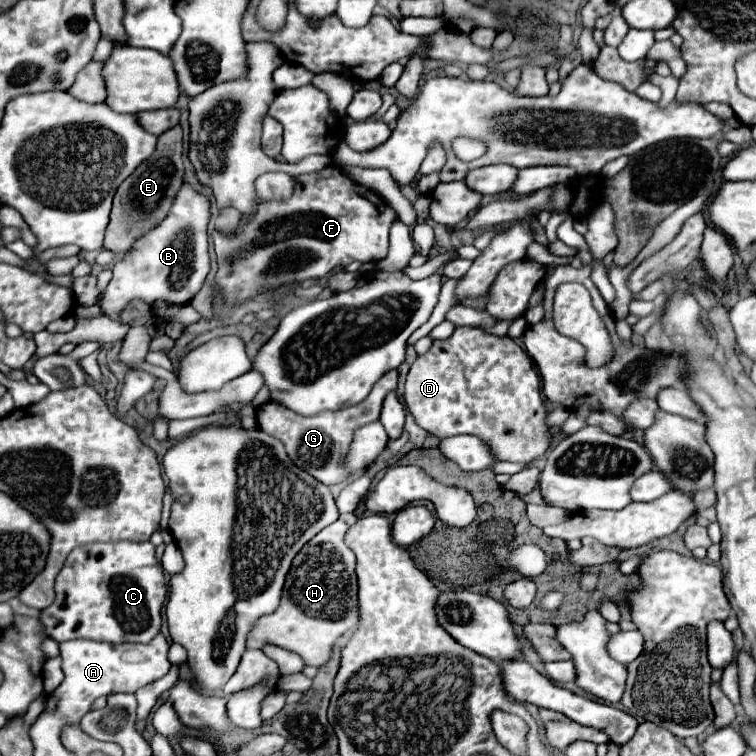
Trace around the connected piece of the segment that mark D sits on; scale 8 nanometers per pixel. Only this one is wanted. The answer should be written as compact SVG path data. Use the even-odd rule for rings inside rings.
M457 327L449 339L433 341L431 349L411 365L403 401L421 429L439 439L475 435L489 445L489 451L497 461L527 465L541 457L551 445L551 427L547 425L547 407L541 395L539 373L533 359L509 337L491 335L475 327Z

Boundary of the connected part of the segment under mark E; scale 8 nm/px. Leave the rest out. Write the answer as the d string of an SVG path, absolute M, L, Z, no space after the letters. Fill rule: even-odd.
M175 125L167 129L163 135L159 135L155 153L143 161L117 189L113 199L113 211L111 221L105 235L105 249L111 249L113 253L125 253L139 237L141 233L149 231L155 223L159 223L173 203L173 195L181 187L183 181L183 141L181 141L181 127Z

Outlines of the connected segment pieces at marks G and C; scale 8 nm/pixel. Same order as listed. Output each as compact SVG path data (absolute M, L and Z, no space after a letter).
M397 369L387 371L373 385L367 399L363 399L359 405L345 407L339 411L321 411L313 417L305 417L305 415L299 415L299 413L287 409L281 403L269 401L269 403L263 403L261 407L257 407L257 423L259 423L261 431L279 439L285 445L289 459L297 467L301 467L303 471L307 471L309 475L313 475L317 481L321 481L325 485L337 485L337 483L347 481L347 477L349 477L349 471L345 467L345 457L349 453L353 431L365 423L377 421L385 395L395 389L397 389Z
M89 543L69 553L55 581L57 599L41 611L41 623L57 643L93 639L109 643L149 643L161 631L161 605L167 595L165 575L155 559L155 547L145 543Z

